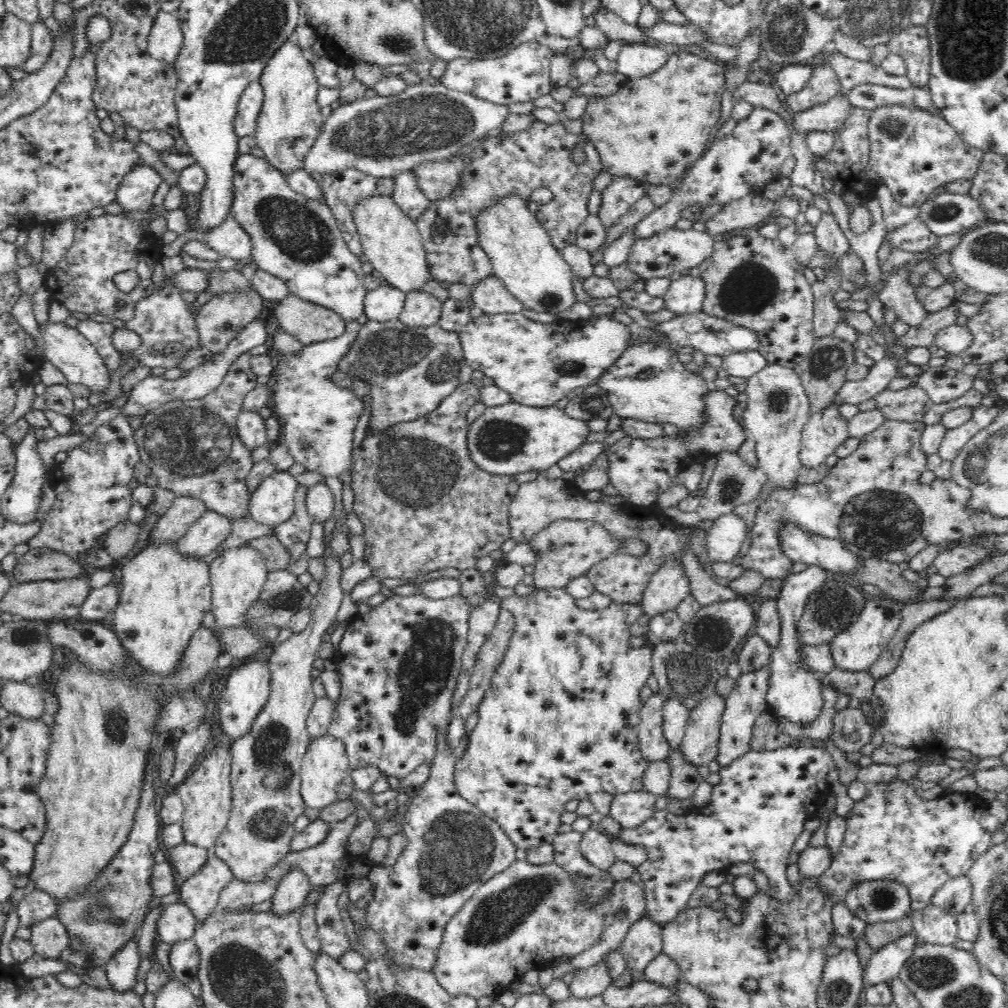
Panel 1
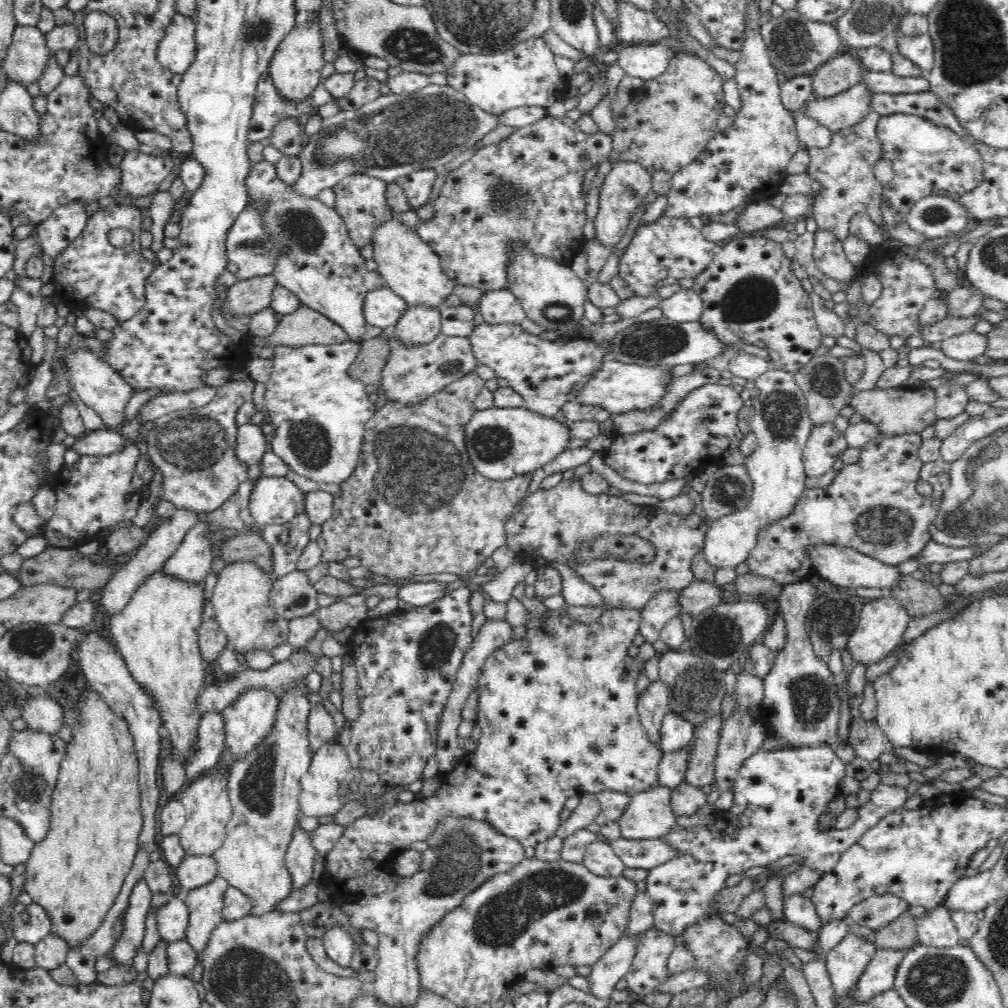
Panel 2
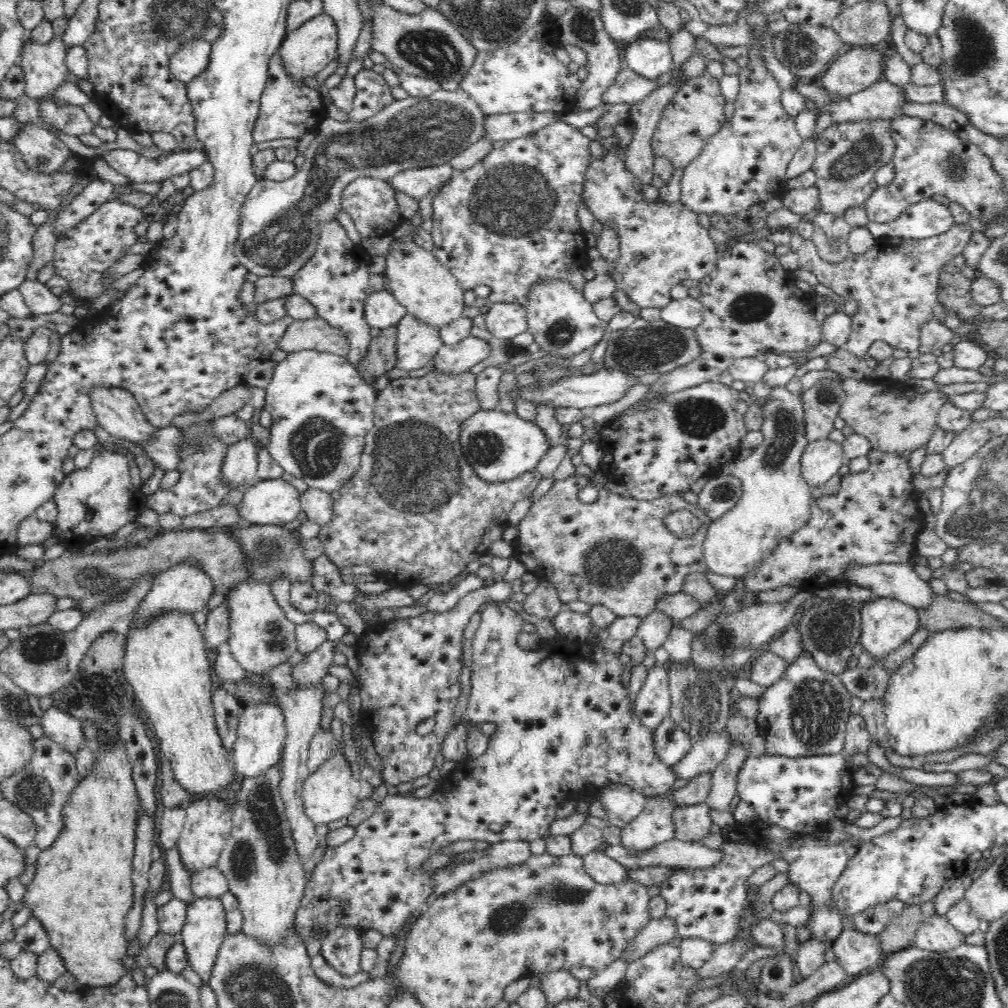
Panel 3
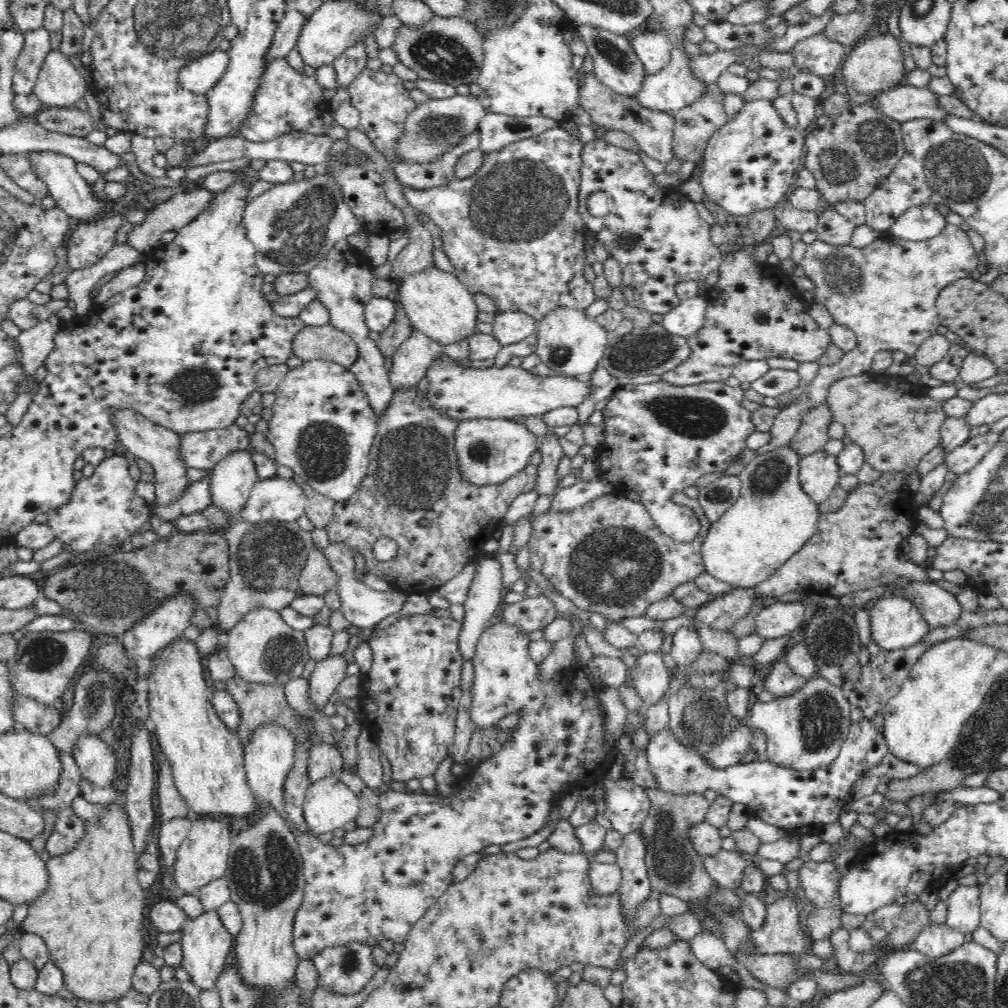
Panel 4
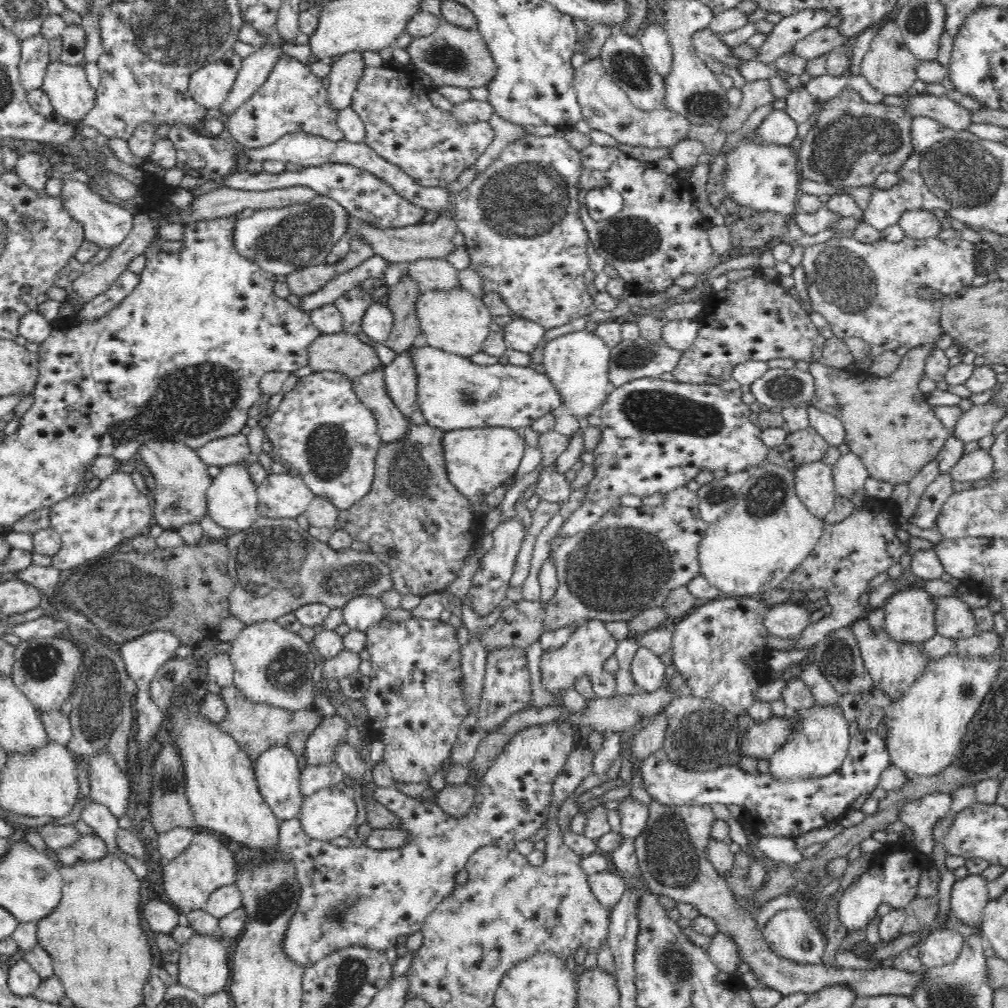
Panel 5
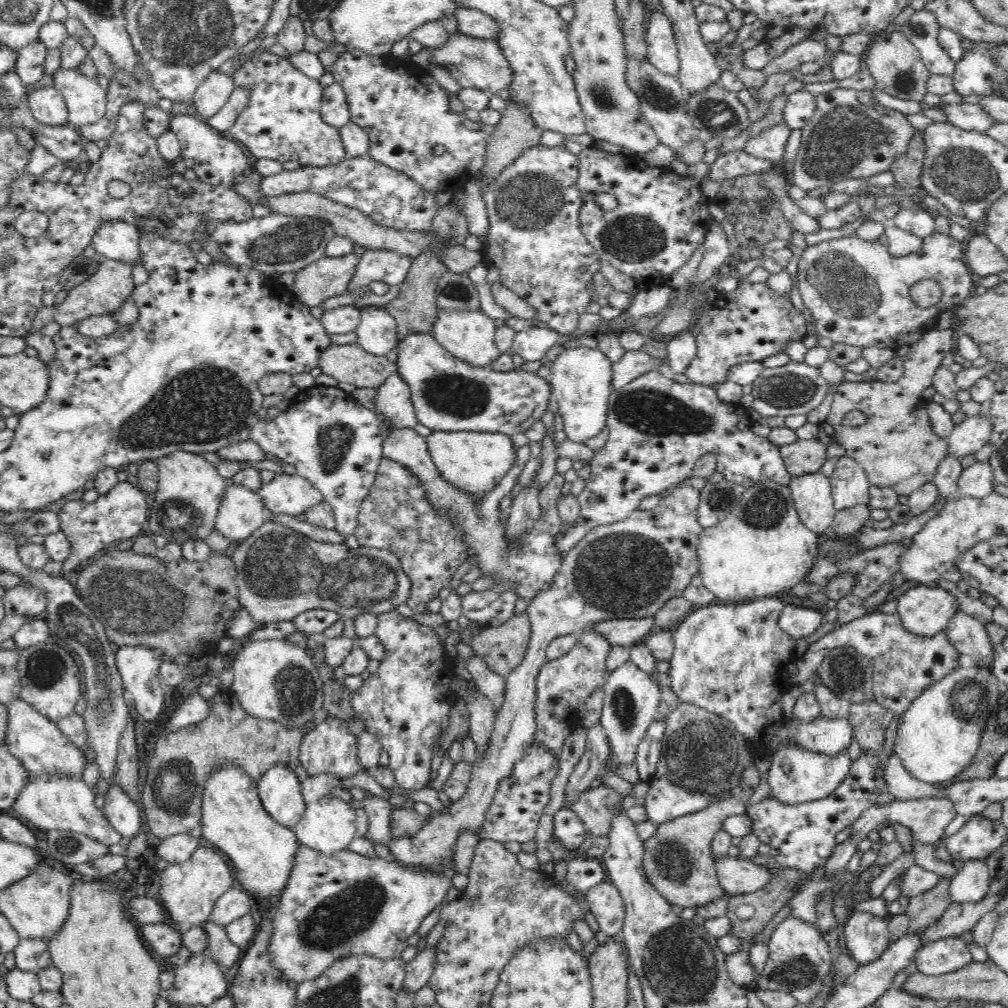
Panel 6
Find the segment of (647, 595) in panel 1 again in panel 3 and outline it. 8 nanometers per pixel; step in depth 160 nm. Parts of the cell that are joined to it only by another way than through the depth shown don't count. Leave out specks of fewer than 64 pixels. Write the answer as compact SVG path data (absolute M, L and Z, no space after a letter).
M654 609L642 619L635 635L643 640L650 652L654 652L666 642L673 621L665 612Z

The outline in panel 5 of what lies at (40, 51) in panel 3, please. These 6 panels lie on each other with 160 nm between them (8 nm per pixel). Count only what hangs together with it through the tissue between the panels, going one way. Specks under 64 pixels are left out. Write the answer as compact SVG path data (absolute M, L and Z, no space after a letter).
M59 59L50 62L41 87L50 97L50 102L55 108L56 119L73 123L81 122L86 114L94 108L96 91L87 80L85 69L82 66L66 64Z

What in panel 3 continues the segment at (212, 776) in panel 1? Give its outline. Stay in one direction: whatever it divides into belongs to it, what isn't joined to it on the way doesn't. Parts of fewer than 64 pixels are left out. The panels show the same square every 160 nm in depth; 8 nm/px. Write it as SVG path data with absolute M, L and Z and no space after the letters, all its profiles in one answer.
M217 795L192 799L187 804L186 810L187 818L177 847L186 870L192 874L206 866L218 864L218 858L225 849L226 841L231 834L233 810L228 802L221 800Z

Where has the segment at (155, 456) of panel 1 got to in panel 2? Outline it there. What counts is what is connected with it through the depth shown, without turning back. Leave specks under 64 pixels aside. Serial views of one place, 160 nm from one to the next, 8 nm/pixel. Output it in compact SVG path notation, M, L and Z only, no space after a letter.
M251 378L247 381L234 381L228 379L219 387L214 400L200 409L183 409L162 416L154 422L155 427L150 430L144 439L144 454L150 462L154 463L162 473L162 493L164 500L172 502L176 508L191 510L192 512L210 512L220 508L237 488L248 478L248 466L238 460L236 454L237 428L236 416L238 410L252 401L254 382Z

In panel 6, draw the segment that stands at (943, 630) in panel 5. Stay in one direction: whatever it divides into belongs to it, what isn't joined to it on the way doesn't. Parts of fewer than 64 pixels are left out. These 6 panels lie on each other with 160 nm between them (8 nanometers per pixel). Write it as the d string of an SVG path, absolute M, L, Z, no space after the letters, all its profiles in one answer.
M958 610L944 631L959 654L968 654L977 666L991 668L994 647L985 624Z

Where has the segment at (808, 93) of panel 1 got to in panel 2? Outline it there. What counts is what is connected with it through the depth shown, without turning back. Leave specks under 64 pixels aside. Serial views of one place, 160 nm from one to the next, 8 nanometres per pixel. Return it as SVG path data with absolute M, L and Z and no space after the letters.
M852 52L839 54L812 74L812 94L820 98L833 97L861 83L864 72L858 57Z

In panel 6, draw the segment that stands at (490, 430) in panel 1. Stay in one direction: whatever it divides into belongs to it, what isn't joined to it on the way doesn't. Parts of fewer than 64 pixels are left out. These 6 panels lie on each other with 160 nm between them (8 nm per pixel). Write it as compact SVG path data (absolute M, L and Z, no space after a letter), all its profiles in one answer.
M434 431L426 440L431 459L442 477L476 501L502 480L516 460L514 445L507 434Z

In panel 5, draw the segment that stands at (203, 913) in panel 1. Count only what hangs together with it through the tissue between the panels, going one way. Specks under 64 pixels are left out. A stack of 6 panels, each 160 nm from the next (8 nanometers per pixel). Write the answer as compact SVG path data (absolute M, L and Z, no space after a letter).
M195 933L184 946L179 946L179 974L176 982L195 990L203 997L227 990L230 983L231 967L230 957L234 942L230 942L225 936L210 936L209 934Z

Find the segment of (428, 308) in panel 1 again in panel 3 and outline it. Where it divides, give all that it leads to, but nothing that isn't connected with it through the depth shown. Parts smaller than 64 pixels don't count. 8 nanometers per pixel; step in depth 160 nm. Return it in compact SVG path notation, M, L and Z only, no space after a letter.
M413 315L404 316L397 325L396 368L412 372L430 365L443 348L440 331L418 321Z

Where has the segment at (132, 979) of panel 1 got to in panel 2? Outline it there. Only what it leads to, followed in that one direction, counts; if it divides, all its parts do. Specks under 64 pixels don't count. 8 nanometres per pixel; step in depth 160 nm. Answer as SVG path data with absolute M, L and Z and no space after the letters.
M142 877L133 889L123 916L123 931L119 934L114 948L110 953L113 964L120 967L132 967L134 957L143 946L145 924L152 907L153 893L146 879Z

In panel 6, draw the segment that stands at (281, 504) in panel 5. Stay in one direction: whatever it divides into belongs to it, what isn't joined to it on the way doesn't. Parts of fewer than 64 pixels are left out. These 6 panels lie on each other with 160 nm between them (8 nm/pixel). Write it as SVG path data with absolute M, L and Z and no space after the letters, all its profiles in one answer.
M276 475L257 491L265 510L298 516L323 501L322 493L303 476Z

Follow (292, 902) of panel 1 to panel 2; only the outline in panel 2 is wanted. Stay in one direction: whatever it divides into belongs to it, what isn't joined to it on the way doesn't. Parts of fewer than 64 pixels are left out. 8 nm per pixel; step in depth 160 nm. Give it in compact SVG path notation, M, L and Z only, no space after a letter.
M297 824L286 852L286 867L290 869L290 875L292 875L294 892L304 888L316 877L319 868L317 859L318 854L312 846L311 834L302 830L302 826Z

